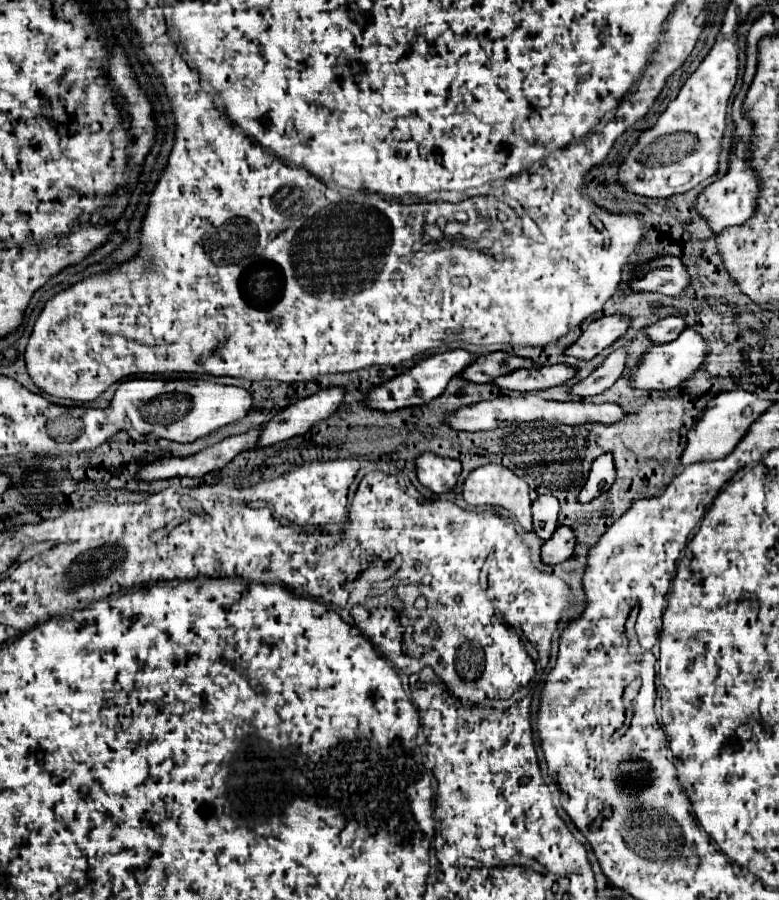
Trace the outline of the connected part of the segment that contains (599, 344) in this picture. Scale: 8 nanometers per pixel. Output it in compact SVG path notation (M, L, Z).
M608 315L592 321L586 331L578 337L578 341L566 349L568 355L578 359L592 359L602 353L614 341L618 341L630 327L628 315Z

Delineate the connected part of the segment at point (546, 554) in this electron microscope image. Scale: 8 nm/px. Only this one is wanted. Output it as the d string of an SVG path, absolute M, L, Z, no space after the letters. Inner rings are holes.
M560 525L556 529L556 535L552 535L552 539L548 539L542 545L542 561L548 563L548 565L562 563L562 561L572 557L574 545L576 545L574 531L570 527L566 527L566 525Z

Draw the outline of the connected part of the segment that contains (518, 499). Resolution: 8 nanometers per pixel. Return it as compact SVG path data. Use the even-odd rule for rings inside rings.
M488 463L488 465L482 465L478 469L474 469L468 479L464 481L464 499L468 505L500 505L508 511L512 511L516 515L516 519L520 519L520 525L526 529L526 531L532 531L532 515L530 515L530 497L528 497L528 483L514 475L508 467L504 465L496 465L496 463Z

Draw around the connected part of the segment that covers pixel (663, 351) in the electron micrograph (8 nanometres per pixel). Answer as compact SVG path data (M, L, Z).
M686 329L686 331L682 331L682 335L678 339L664 343L664 345L656 345L646 353L644 361L640 361L636 373L632 375L632 385L642 387L642 389L660 389L660 391L678 387L680 383L688 381L702 367L706 353L708 353L708 341L698 331Z

